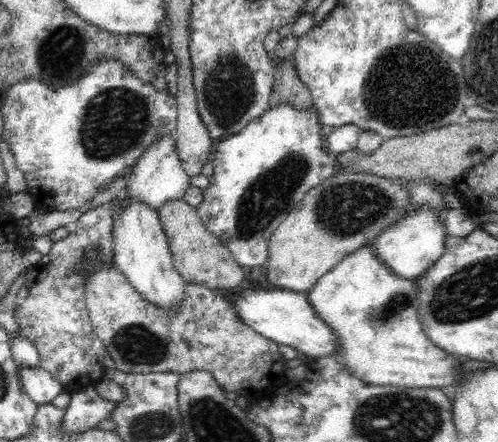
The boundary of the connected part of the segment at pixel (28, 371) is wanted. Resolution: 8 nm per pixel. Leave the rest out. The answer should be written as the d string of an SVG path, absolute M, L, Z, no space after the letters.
M42 366L19 367L18 375L20 375L24 390L37 405L50 404L58 394L64 392L63 386Z

